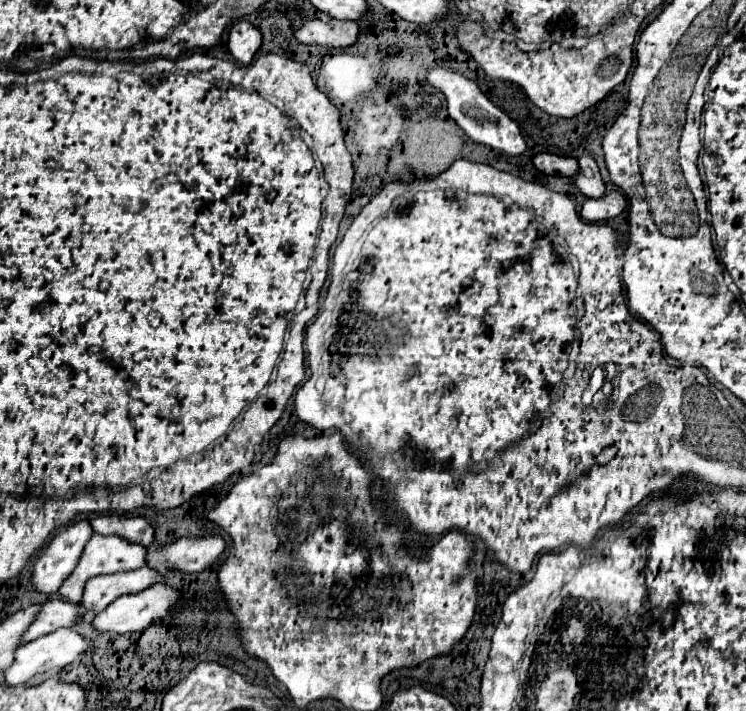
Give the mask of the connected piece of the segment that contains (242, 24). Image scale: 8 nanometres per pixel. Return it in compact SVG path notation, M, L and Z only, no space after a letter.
M246 19L236 21L228 35L228 49L236 61L242 65L250 65L254 55L260 51L262 33Z

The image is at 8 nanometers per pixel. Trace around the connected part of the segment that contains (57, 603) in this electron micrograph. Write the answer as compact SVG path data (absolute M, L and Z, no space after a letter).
M48 599L42 607L42 611L36 615L34 623L24 633L24 643L38 639L46 633L52 633L60 627L74 627L82 619L84 609L80 609L80 603L70 603L64 599Z

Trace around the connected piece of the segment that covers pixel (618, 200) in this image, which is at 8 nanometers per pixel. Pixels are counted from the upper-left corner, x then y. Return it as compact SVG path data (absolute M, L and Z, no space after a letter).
M620 191L606 193L600 199L588 199L580 211L586 221L606 221L618 217L628 207L626 197Z

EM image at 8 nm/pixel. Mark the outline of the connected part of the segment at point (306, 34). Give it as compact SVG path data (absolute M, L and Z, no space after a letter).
M320 19L306 21L298 31L296 39L306 45L322 45L322 47L350 47L358 41L360 27L354 21L336 21L324 23Z

